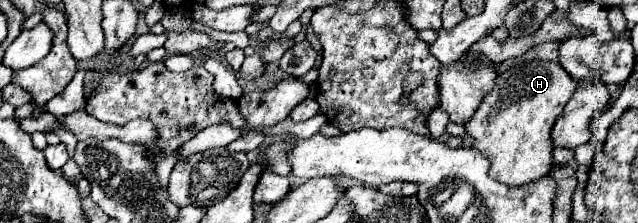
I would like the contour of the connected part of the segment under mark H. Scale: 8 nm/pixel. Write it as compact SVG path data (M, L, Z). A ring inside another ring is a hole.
M528 61L500 73L492 93L482 101L480 109L468 121L466 131L476 139L474 149L492 161L490 177L516 187L544 177L552 167L550 131L564 111L566 103L578 89L578 83L564 73L558 61Z

